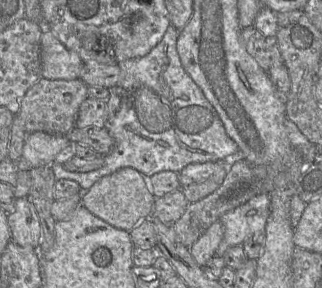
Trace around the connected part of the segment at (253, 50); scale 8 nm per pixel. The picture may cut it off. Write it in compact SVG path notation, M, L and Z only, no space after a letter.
M249 26L242 28L241 38L248 53L267 73L271 67L284 64L276 36L265 36L256 27Z

